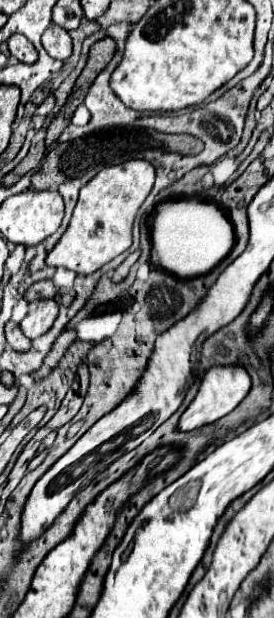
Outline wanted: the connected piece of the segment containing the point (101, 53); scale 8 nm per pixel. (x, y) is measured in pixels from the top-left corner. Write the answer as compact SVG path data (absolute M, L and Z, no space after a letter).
M106 37L106 39L102 39L102 41L98 41L98 43L92 45L90 55L88 55L88 63L86 63L84 71L80 73L80 77L78 77L76 85L74 85L74 91L72 91L72 95L68 99L70 103L80 105L84 101L84 97L88 93L88 87L98 77L98 73L108 65L108 61L112 59L114 51L116 51L116 43L110 37Z

